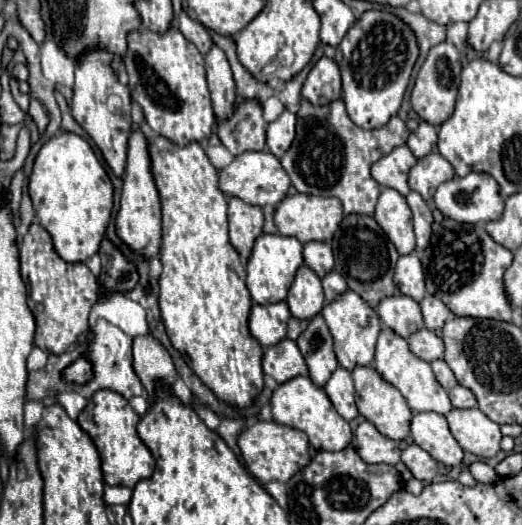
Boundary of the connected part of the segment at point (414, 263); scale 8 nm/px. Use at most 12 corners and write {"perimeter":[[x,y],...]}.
{"perimeter":[[415,251],[399,257],[395,283],[403,295],[421,301],[425,275]]}

